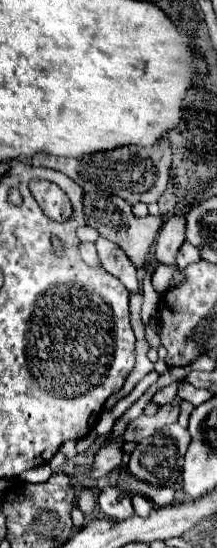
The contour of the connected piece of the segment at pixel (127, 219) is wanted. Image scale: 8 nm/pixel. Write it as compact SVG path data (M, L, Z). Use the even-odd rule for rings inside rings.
M85 195L83 199L83 205L85 205L85 215L87 215L87 223L91 227L95 227L101 237L113 241L115 245L119 245L121 249L125 249L125 255L133 261L133 265L141 271L153 271L153 265L149 261L149 251L151 251L151 245L163 225L163 217L135 217L131 213L131 207L127 201L123 201L121 197L89 197Z

